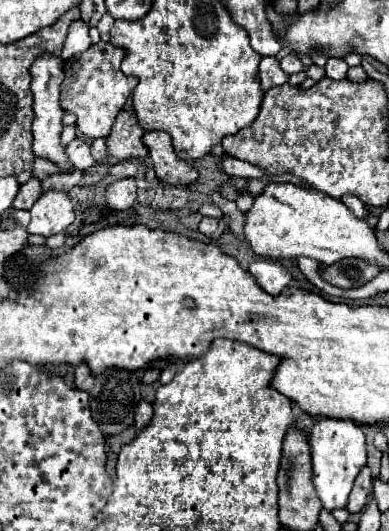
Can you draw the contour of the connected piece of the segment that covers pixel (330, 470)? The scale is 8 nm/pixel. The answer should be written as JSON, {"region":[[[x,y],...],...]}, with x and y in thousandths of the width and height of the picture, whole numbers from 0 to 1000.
{"region":[[[817,789],[792,819],[792,838],[797,838],[797,861],[802,861],[802,883],[807,883],[802,906],[807,906],[817,940],[828,944],[828,955],[838,962],[889,959],[905,910],[925,891],[931,876],[941,872],[941,838],[936,838],[931,808],[900,789],[889,793]]]}

